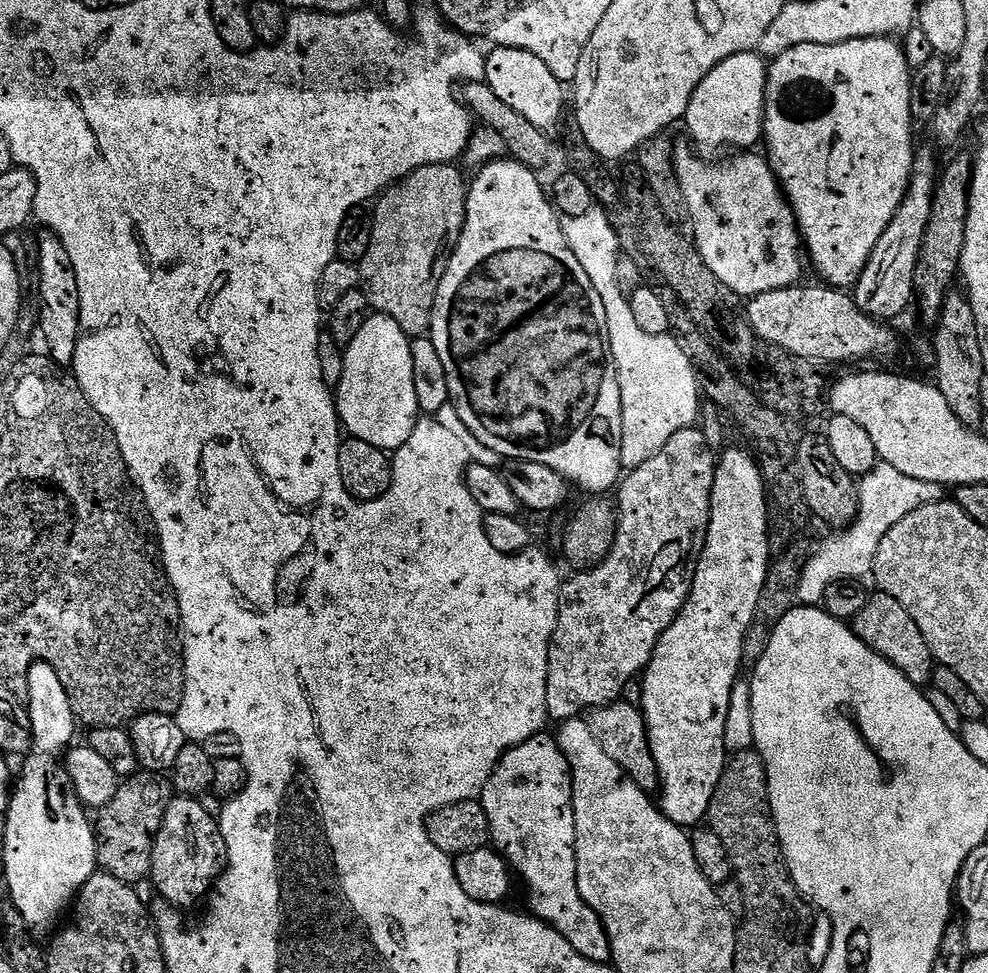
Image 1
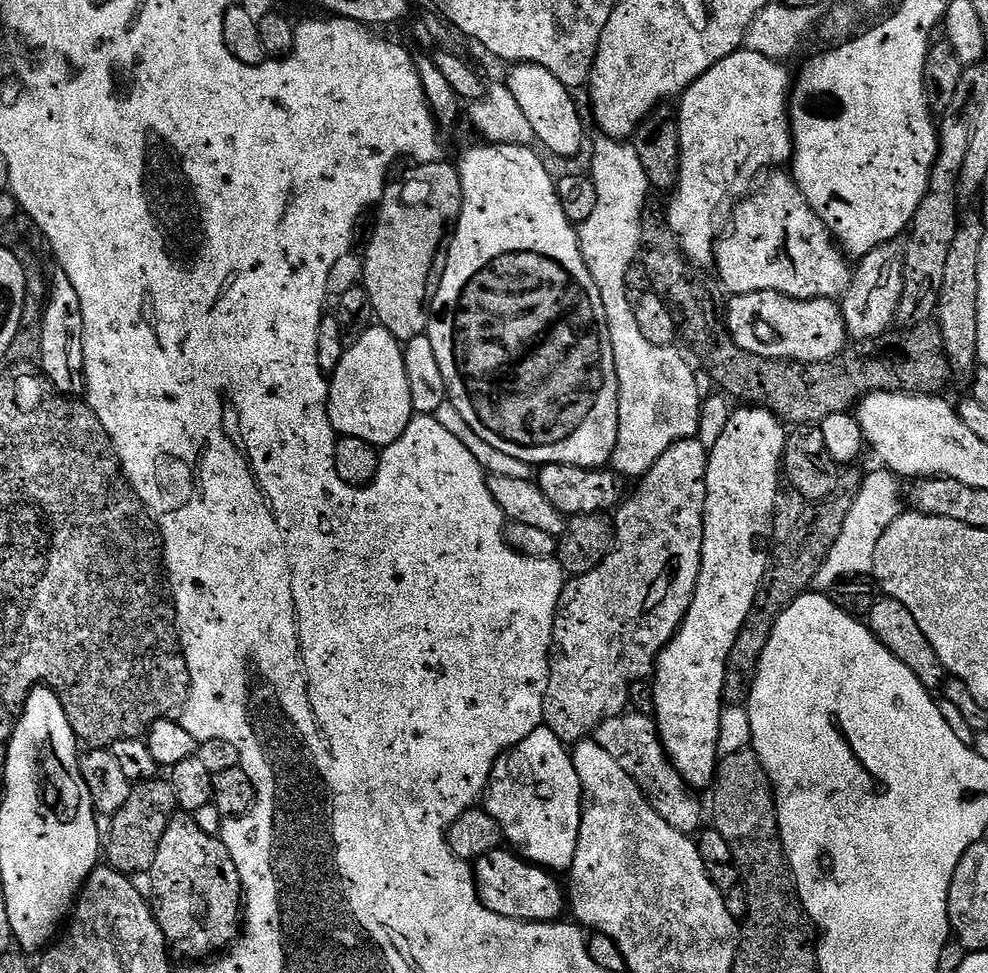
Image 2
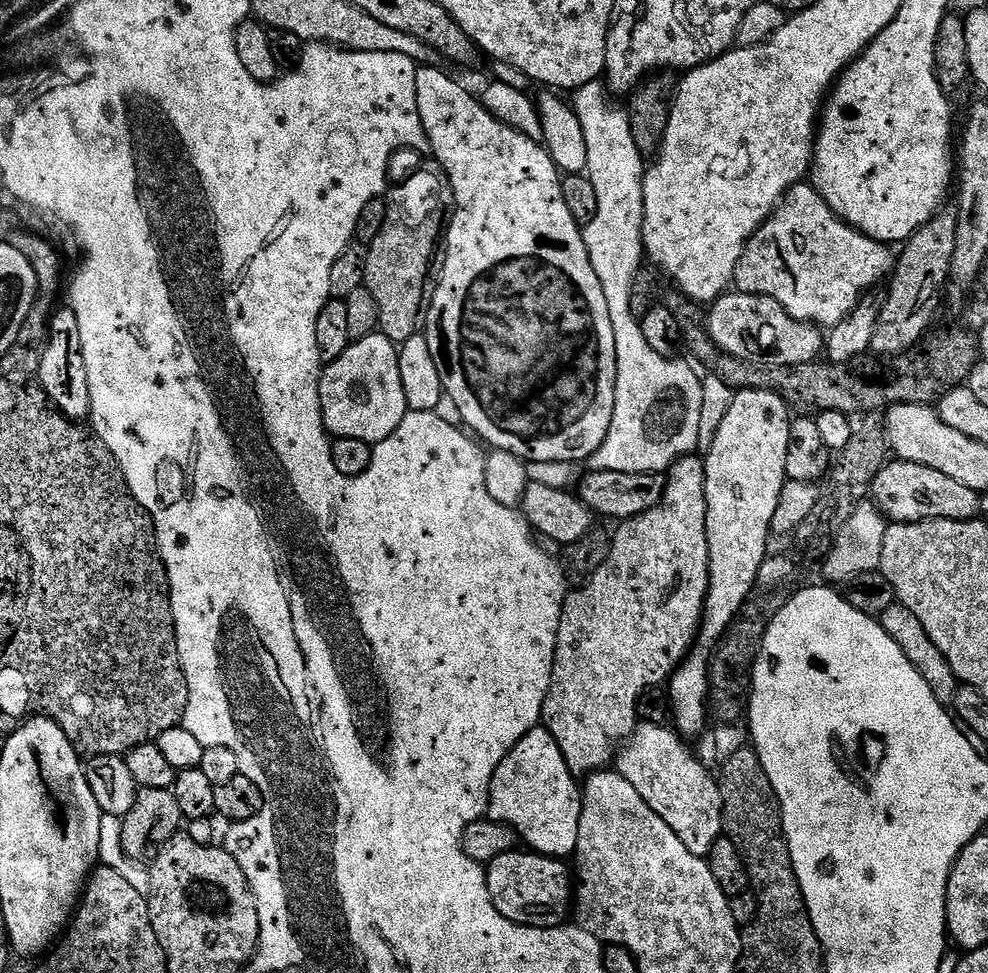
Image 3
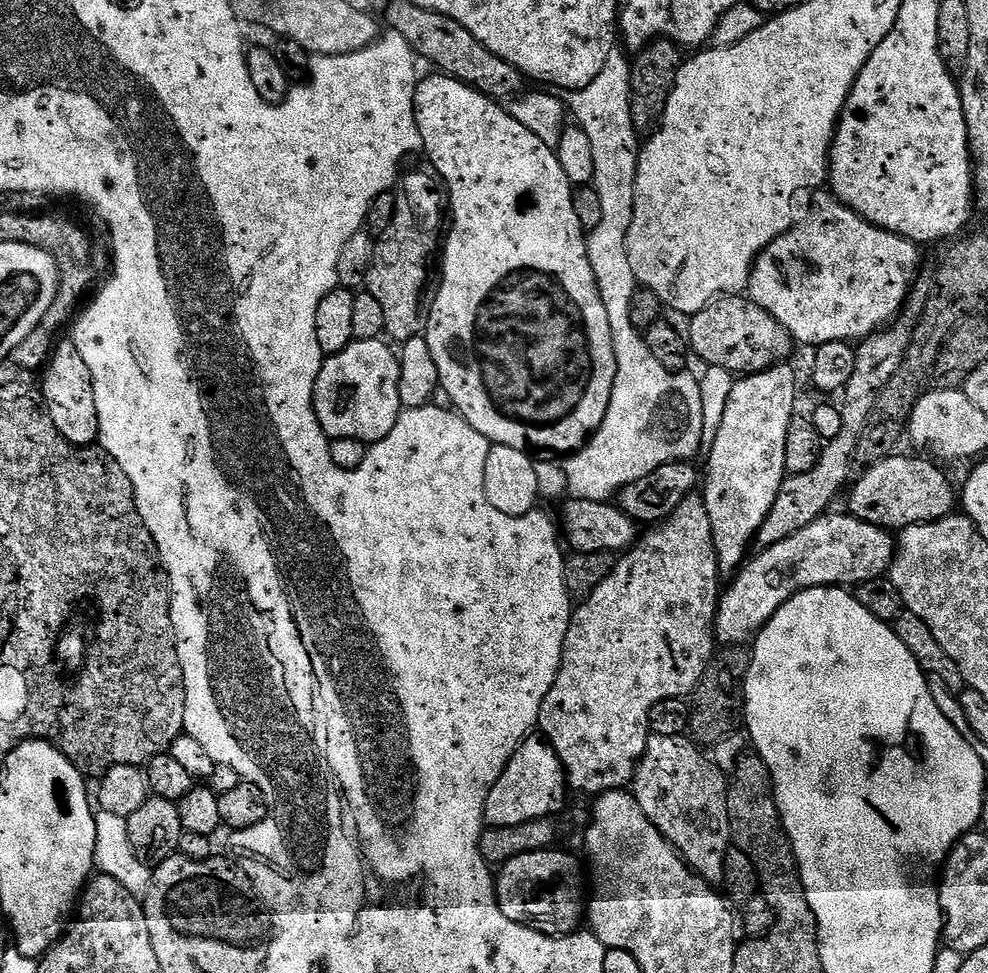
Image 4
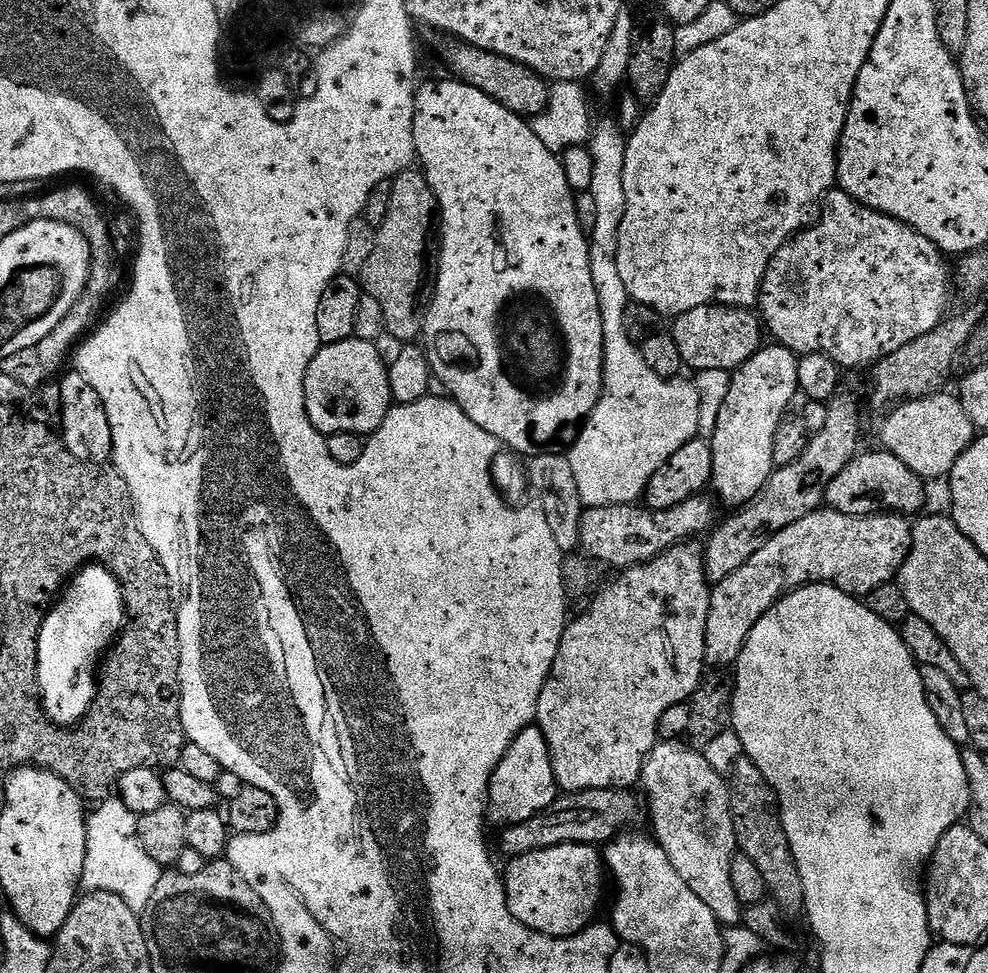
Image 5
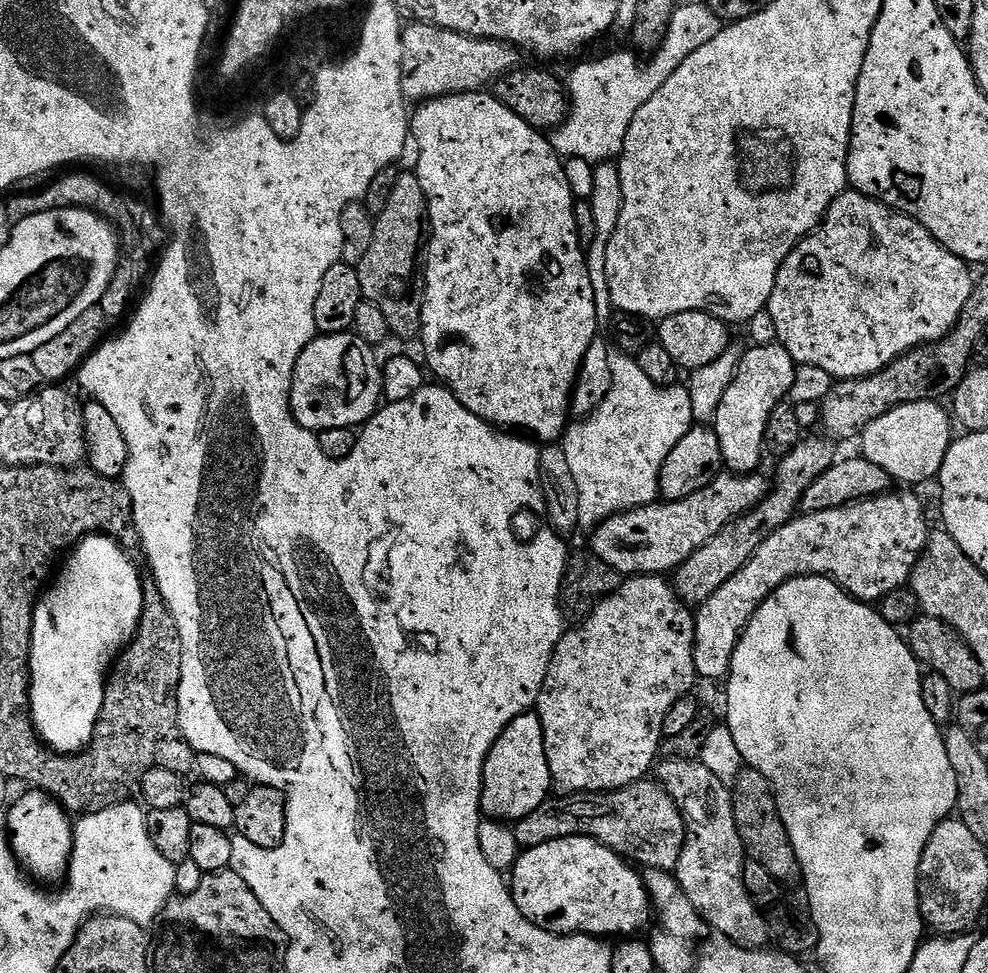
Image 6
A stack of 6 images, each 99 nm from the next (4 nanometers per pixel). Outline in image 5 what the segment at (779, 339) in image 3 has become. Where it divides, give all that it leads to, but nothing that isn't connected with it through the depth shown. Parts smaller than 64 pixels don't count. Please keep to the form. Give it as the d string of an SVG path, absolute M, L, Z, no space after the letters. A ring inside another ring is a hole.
M707 304L675 317L671 324L670 335L678 346L678 354L682 354L685 365L689 369L696 368L697 373L706 370L732 372L744 365L766 340L761 317L746 308L725 308Z

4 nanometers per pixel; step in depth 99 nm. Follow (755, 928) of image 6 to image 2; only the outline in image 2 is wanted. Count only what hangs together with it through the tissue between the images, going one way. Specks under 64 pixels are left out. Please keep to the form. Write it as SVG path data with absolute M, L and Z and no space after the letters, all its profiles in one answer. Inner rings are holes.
M631 710L625 711L619 716L603 720L597 726L594 738L630 778L636 780L636 785L642 790L642 794L648 799L648 805L660 815L674 830L685 834L696 834L701 831L706 820L706 808L700 805L700 800L695 791L689 788L682 777L676 772L676 767L668 759L668 753L664 750L664 743L660 741L660 731L656 728L653 717L643 716Z

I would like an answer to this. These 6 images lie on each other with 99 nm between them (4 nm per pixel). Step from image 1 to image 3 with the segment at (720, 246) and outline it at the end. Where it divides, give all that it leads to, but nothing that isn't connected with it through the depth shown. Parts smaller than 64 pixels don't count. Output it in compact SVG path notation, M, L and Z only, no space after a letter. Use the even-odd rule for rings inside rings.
M801 182L787 192L783 200L776 205L772 217L752 235L747 246L744 248L738 266L736 267L736 275L734 277L735 291L745 292L751 296L769 296L774 298L774 302L778 302L788 311L790 316L796 320L805 320L808 324L815 324L821 329L830 330L835 324L842 324L848 319L849 314L853 312L857 304L860 303L864 292L867 288L875 286L879 280L887 281L894 271L894 252L889 245L879 244L877 240L872 240L866 234L856 231L849 224L845 224L843 220L838 218L838 214L834 214L834 210L830 210L830 206L826 206L826 202L822 198L822 194L818 194L818 190L812 187L811 183Z

